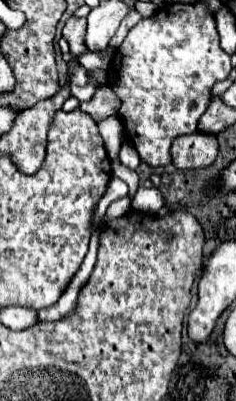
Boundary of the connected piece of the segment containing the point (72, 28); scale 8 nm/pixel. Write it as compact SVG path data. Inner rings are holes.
M70 18L64 26L64 38L70 44L70 52L72 52L72 60L68 62L68 68L74 70L74 66L78 66L78 56L84 54L88 48L84 44L84 36L86 36L86 18Z

